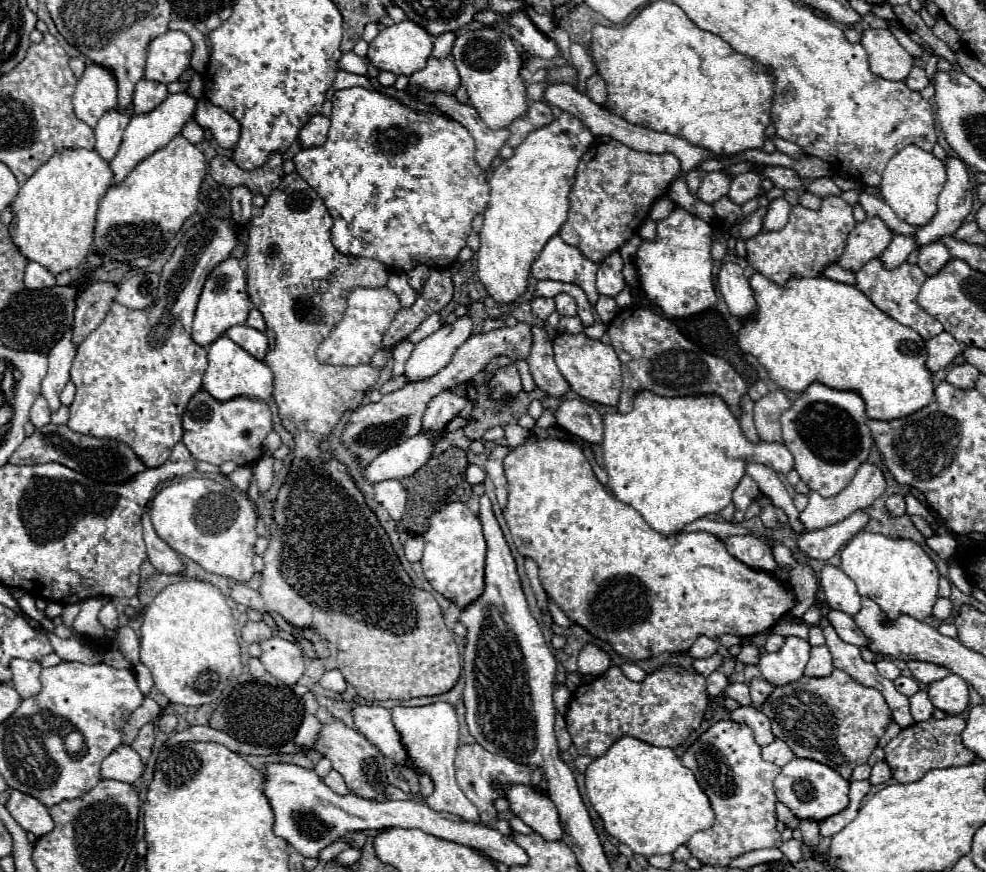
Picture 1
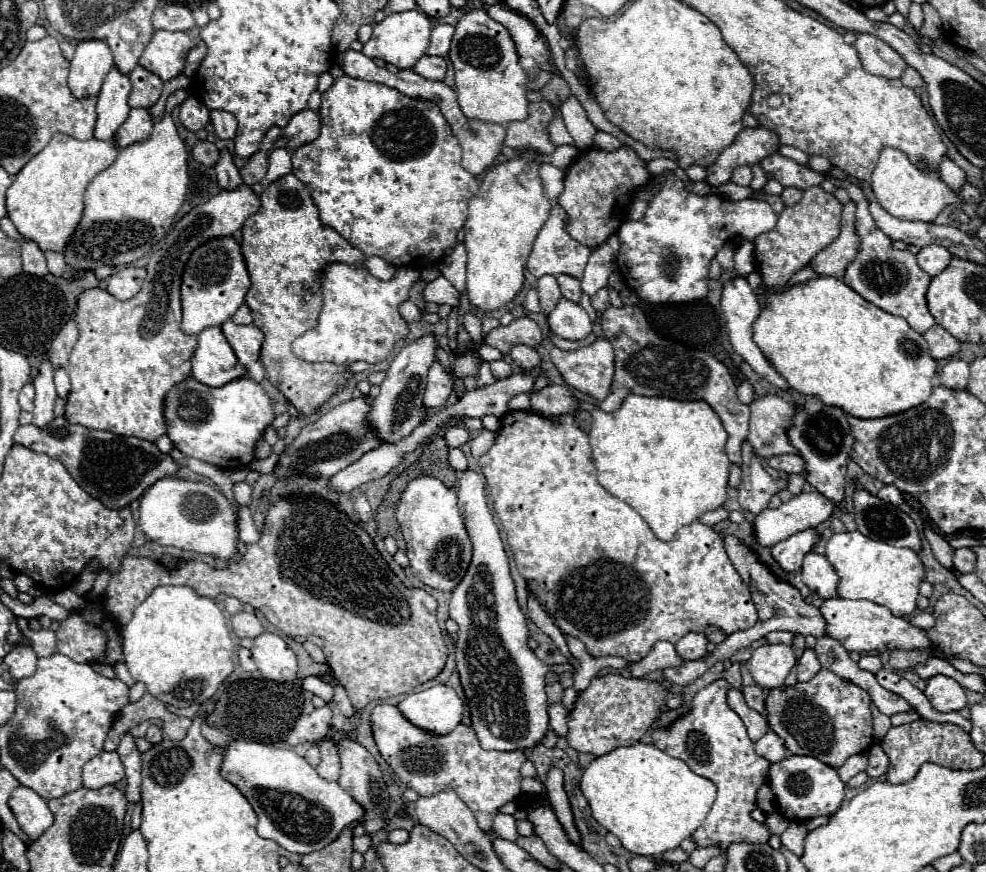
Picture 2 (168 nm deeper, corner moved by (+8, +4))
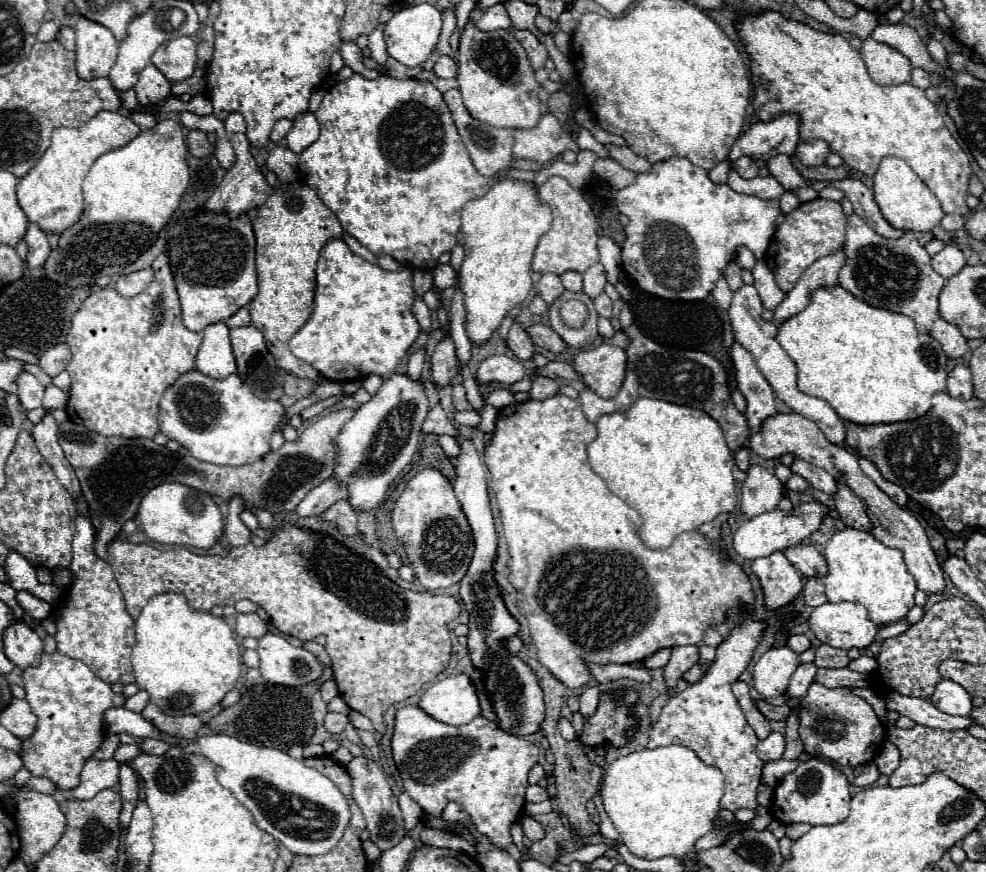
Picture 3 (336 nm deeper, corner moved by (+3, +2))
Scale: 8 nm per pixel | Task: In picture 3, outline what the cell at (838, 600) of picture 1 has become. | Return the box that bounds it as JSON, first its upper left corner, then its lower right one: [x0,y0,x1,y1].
[784,544,826,578]

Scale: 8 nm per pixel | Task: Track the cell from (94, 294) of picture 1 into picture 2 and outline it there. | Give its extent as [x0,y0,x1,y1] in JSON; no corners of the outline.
[47,320,79,368]

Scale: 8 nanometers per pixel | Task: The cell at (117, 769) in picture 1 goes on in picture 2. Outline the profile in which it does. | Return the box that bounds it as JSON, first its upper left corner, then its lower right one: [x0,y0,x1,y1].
[83,752,125,788]

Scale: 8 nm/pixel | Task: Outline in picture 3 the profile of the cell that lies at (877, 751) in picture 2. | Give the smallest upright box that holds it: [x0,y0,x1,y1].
[874,742,900,776]

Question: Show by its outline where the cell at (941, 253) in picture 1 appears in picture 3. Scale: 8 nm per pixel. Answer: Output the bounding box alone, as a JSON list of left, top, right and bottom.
[932,246,966,278]

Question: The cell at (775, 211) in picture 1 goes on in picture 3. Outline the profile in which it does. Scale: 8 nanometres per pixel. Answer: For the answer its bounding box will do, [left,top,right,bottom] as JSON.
[616,158,780,302]

